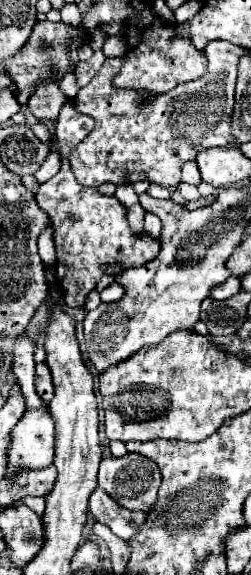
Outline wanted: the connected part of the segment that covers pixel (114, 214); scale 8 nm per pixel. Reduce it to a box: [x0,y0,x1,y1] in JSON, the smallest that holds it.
[36,99,162,307]

